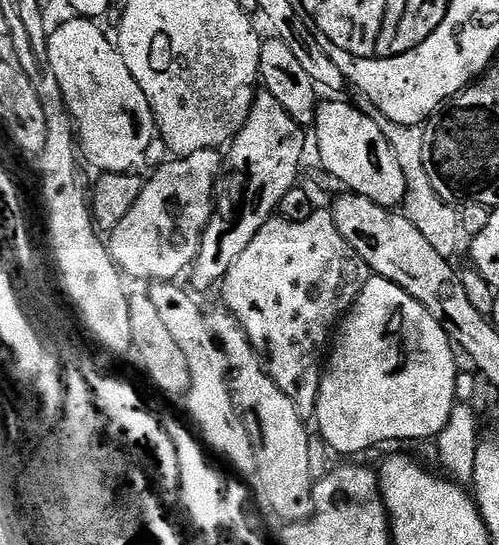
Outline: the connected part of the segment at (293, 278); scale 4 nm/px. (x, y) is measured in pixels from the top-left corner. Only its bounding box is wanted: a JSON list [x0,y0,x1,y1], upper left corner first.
[223,208,373,420]

